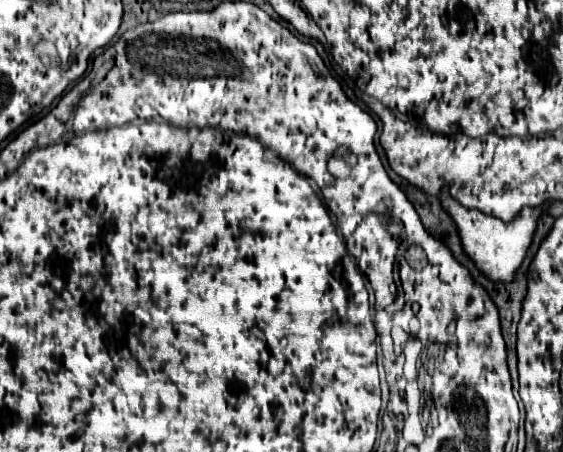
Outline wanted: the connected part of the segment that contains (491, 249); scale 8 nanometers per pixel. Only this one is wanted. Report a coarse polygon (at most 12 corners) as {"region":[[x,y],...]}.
{"region":[[441,188],[463,252],[495,284],[515,280],[547,204],[511,222]]}

